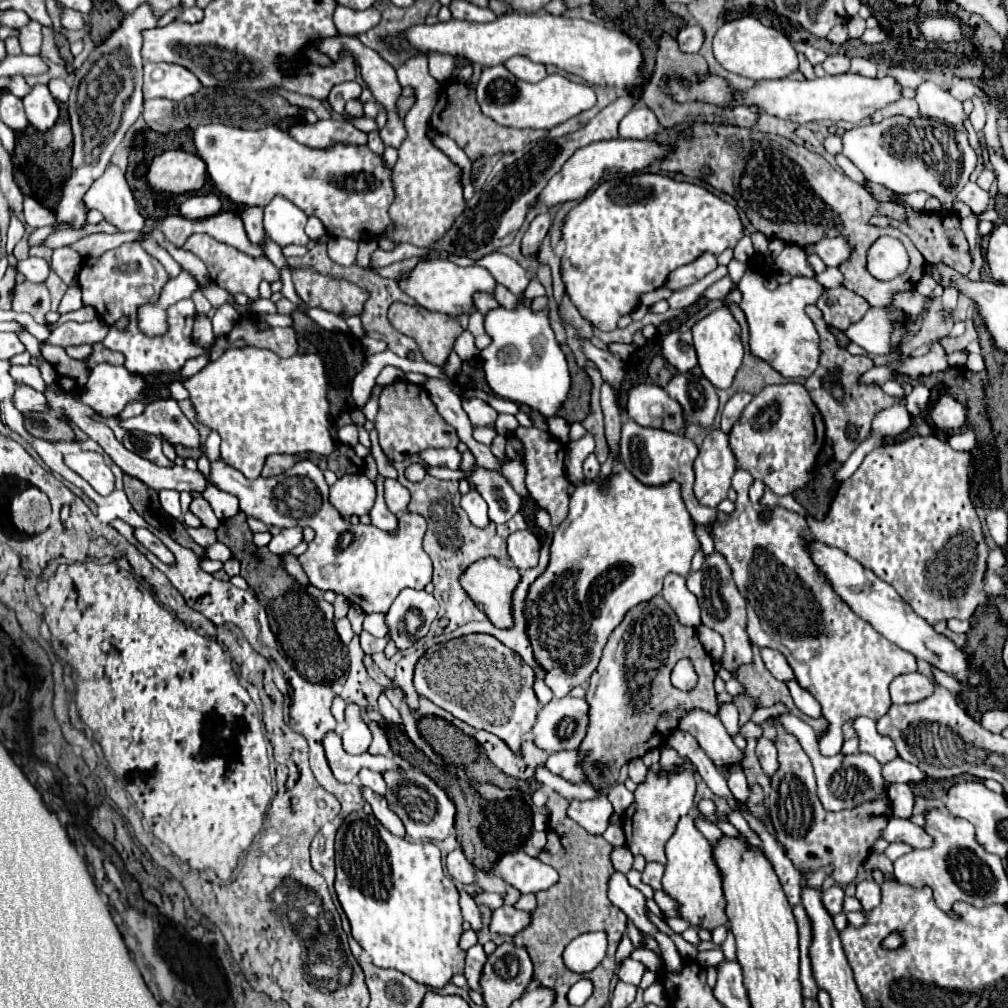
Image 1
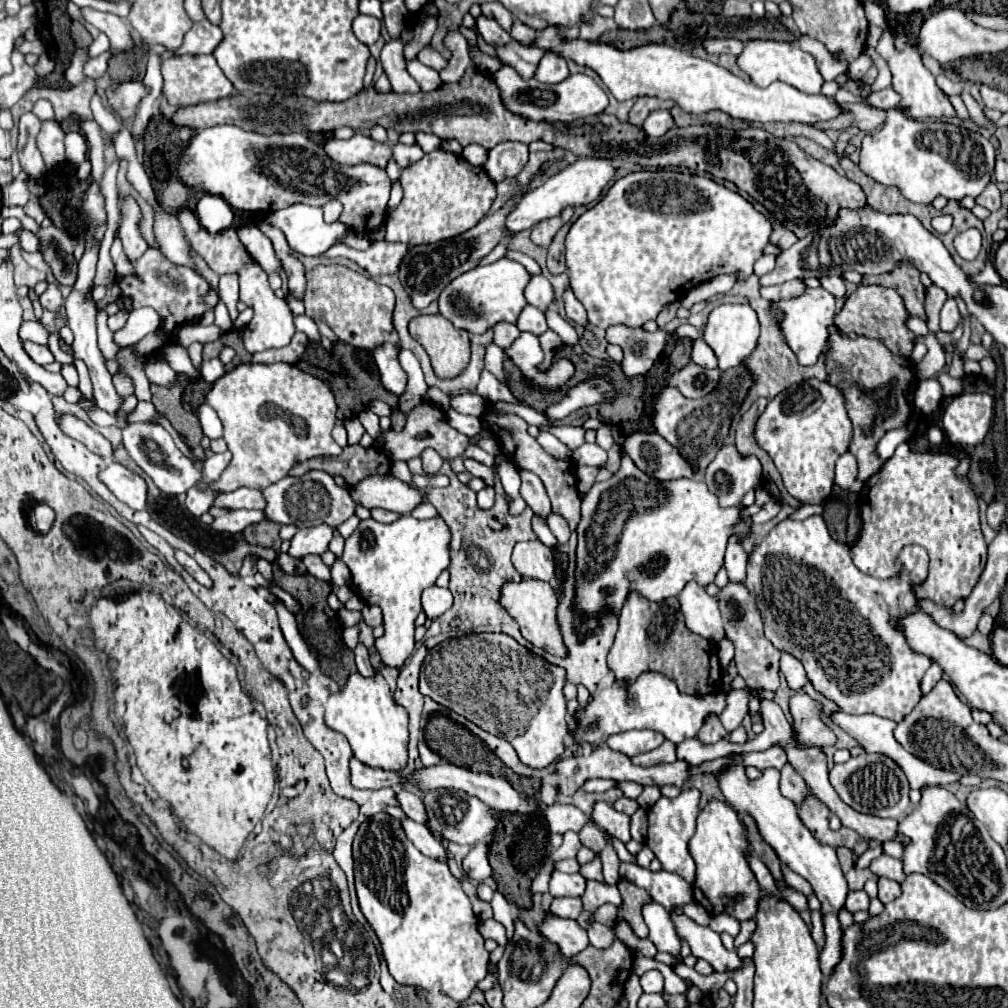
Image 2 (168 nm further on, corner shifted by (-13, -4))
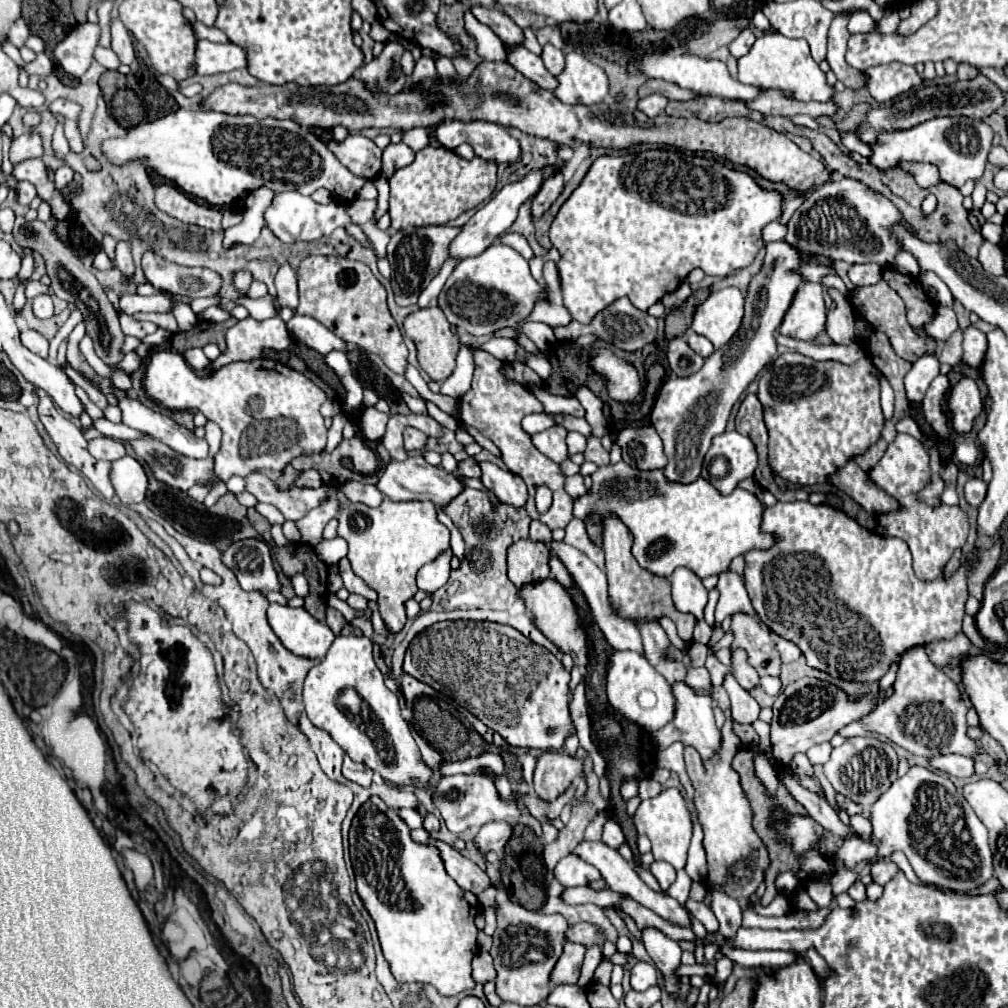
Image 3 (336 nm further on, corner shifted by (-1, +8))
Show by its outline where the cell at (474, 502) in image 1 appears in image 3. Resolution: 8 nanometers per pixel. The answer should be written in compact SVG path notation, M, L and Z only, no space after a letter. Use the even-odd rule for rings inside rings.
M467 458L463 462L459 462L459 470L457 470L461 476L467 476L467 478L479 478L481 476L481 470L479 470L479 464L473 460L473 458Z

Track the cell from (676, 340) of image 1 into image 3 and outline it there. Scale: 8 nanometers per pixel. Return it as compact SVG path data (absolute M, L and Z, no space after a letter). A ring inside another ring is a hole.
M687 330L687 334L685 334L685 340L687 340L687 344L699 354L699 356L703 356L703 358L707 358L707 356L711 356L713 354L713 344L705 338L705 336L701 336L701 334L695 334L693 330Z

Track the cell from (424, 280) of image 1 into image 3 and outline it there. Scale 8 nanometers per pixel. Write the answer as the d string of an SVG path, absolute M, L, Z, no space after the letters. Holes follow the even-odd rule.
M493 244L481 256L461 260L455 266L439 294L439 308L459 330L483 336L505 326L517 326L531 314L539 298L547 298L547 292L543 284L533 280L527 260L505 244Z

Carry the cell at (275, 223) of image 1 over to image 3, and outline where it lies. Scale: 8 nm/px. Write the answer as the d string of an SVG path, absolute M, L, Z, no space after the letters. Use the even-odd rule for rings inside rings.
M281 192L281 194L275 194L273 204L265 210L265 224L281 242L297 244L297 242L321 240L329 236L335 228L349 226L351 220L343 204L337 204L337 202L317 204L311 200L311 196L301 196L299 192Z

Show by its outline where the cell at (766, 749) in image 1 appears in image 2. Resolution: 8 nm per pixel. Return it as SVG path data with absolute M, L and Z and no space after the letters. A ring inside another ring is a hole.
M785 764L785 768L781 770L781 794L797 806L801 806L801 802L809 796L805 780L791 764Z

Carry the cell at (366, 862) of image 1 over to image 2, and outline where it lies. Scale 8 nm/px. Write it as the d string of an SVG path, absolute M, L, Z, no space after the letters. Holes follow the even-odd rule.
M385 812L375 814L359 826L353 842L353 858L359 906L381 940L383 958L387 960L391 976L399 984L423 990L433 990L439 986L439 990L455 1002L465 1002L475 990L477 982L487 974L489 952L485 950L485 938L477 930L479 920L471 908L471 900L451 874L449 866L423 856L413 842L407 840L401 822Z

